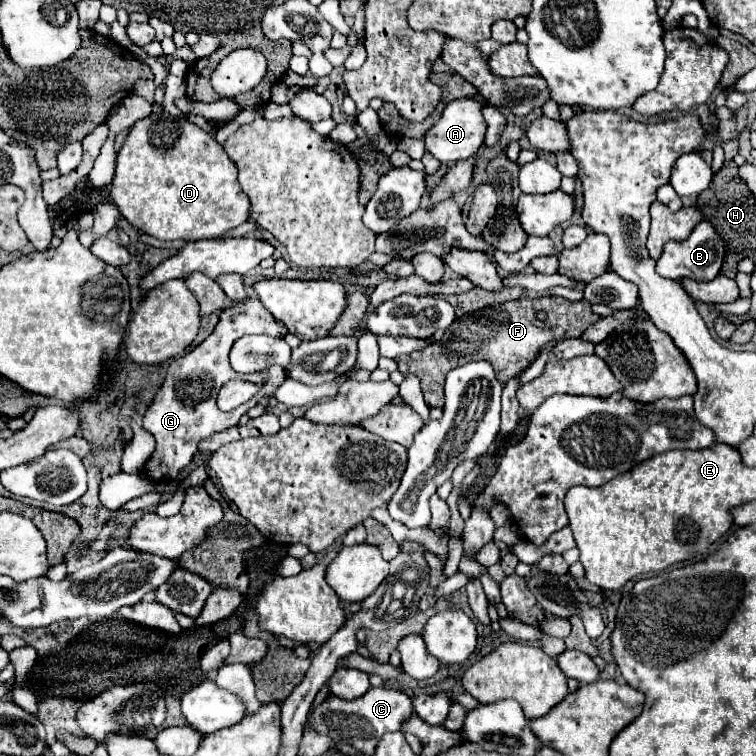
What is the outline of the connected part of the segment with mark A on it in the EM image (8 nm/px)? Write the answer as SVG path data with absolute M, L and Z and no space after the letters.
M457 99L457 101L447 103L441 119L427 131L423 139L425 149L441 163L453 163L453 161L473 157L483 145L485 129L487 129L485 119L481 117L481 109L483 109L483 103L477 99Z

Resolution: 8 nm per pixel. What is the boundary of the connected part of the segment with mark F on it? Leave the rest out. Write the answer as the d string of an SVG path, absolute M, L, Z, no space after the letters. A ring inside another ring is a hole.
M543 297L543 299L517 299L509 303L499 303L491 305L489 313L487 309L463 315L451 325L441 339L431 343L423 351L413 351L411 355L399 355L395 357L395 363L399 371L407 375L415 375L421 381L421 389L425 395L425 403L429 407L439 407L443 409L443 385L445 385L445 375L469 361L489 361L495 369L495 375L501 383L507 383L507 379L519 375L535 355L543 349L547 341L559 339L565 333L569 337L579 337L585 327L593 325L599 317L591 311L589 301L567 301L563 297ZM545 311L547 319L539 321L537 313Z

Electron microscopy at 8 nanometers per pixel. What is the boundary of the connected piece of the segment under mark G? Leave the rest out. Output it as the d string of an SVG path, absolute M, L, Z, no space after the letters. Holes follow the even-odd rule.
M251 297L251 299L239 301L237 305L223 309L215 331L201 345L197 345L193 351L189 351L181 359L175 359L169 365L167 375L163 379L163 385L161 385L159 393L155 395L153 403L149 405L149 409L143 417L143 429L147 429L157 441L157 449L145 465L145 473L149 477L153 477L155 481L173 479L181 469L185 469L191 463L191 459L199 451L199 443L203 439L207 439L213 433L219 433L227 427L237 425L241 415L245 415L251 407L255 407L259 403L259 399L273 395L277 391L277 387L287 379L285 369L281 369L279 365L251 373L251 375L245 375L245 377L235 373L229 365L227 355L229 355L231 345L243 335L285 337L287 329L285 329L285 325L281 325L281 321L277 321L261 305L261 301L257 297ZM229 379L245 379L245 381L259 383L259 385L263 383L263 379L267 379L267 383L265 383L265 387L259 387L259 391L251 397L249 403L245 403L245 405L241 405L229 413L223 413L217 407L217 395L219 395L219 389L223 387L223 383L227 383Z

